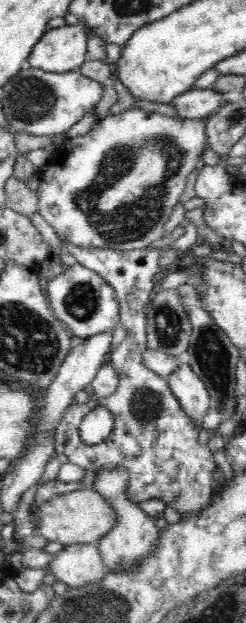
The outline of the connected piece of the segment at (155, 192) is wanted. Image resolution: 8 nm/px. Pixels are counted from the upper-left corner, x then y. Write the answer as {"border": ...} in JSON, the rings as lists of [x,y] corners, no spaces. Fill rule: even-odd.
{"border":[[[136,106],[124,110],[122,113],[106,116],[99,119],[88,133],[69,140],[66,146],[58,148],[57,152],[51,156],[48,165],[39,175],[39,186],[35,191],[38,211],[54,227],[62,242],[72,243],[81,248],[110,248],[114,251],[143,250],[150,247],[153,242],[165,237],[164,224],[168,222],[172,210],[178,204],[180,196],[186,188],[186,180],[188,180],[190,172],[196,170],[196,164],[198,164],[200,156],[203,156],[207,142],[209,140],[206,134],[206,119],[174,118],[158,112],[145,112]]]}

